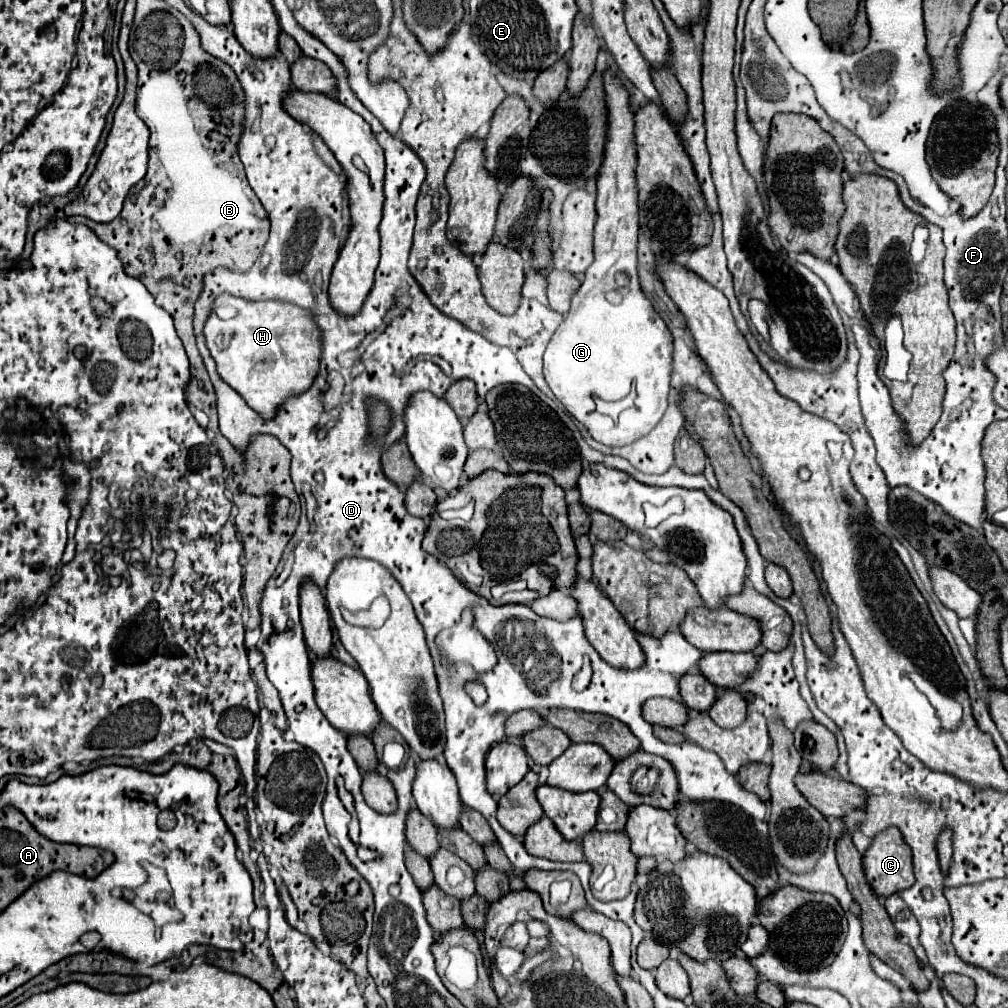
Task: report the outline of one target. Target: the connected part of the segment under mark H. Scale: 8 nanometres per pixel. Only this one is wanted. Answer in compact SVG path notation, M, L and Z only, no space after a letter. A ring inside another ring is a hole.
M223 293L215 299L213 307L225 303L235 305L239 315L223 321L211 313L203 327L205 345L217 363L219 377L223 377L223 381L233 387L253 411L269 421L277 415L279 407L287 399L305 393L315 381L323 349L319 325L315 323L311 311L299 309L297 305L285 301L245 301L241 297ZM221 331L225 331L229 341L225 351L219 351L215 345L215 339Z

